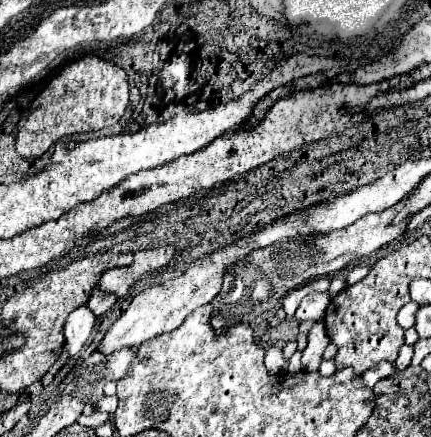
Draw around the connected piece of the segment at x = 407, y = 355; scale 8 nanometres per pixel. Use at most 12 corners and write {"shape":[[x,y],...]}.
{"shape":[[403,345],[395,359],[397,369],[405,369],[413,359],[413,347]]}

